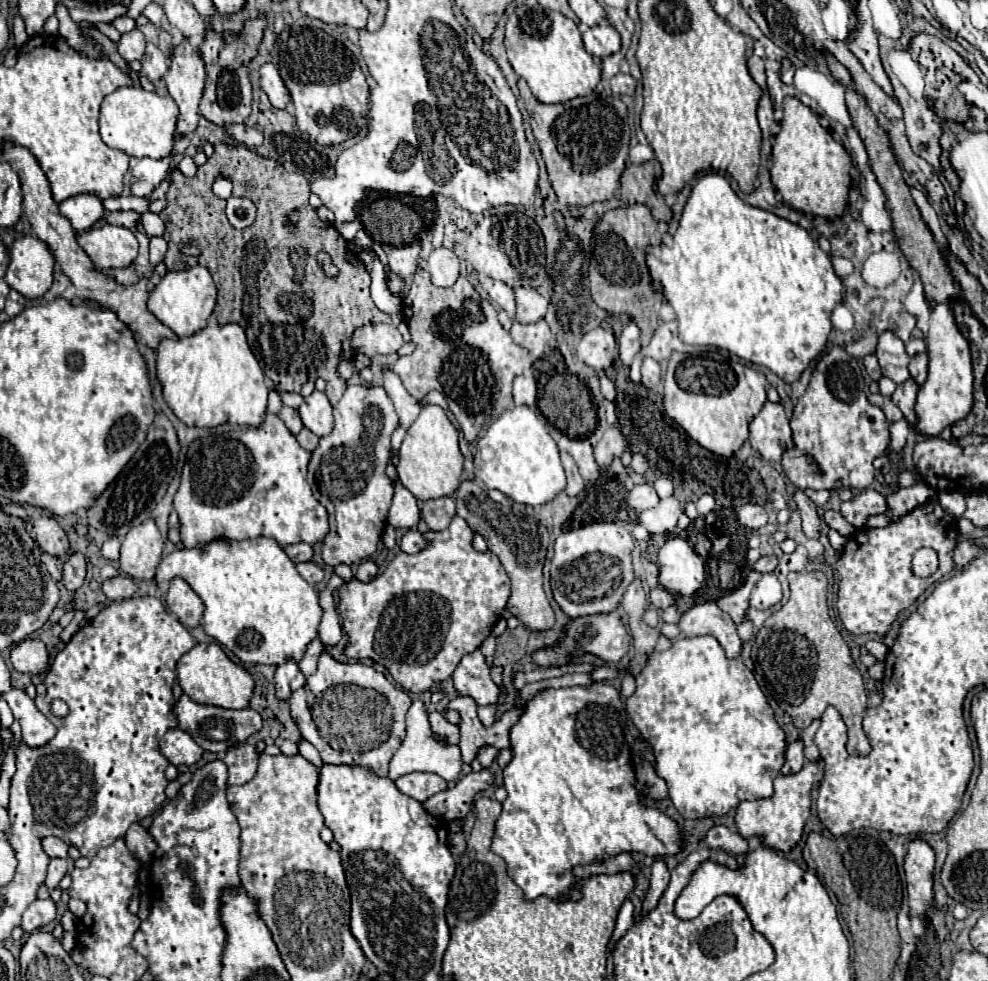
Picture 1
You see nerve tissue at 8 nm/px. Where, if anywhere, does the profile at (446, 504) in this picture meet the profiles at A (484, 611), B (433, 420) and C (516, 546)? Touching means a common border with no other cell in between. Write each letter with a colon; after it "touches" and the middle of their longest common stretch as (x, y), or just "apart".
A: touches (445, 528)
B: touches (437, 497)
C: touches (454, 505)

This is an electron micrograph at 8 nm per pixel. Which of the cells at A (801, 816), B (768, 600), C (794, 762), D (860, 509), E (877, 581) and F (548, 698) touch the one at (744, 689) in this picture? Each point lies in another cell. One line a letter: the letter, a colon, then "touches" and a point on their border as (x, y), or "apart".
A: touches (760, 797)
B: apart
C: touches (784, 758)
D: apart
E: apart
F: touches (626, 710)

